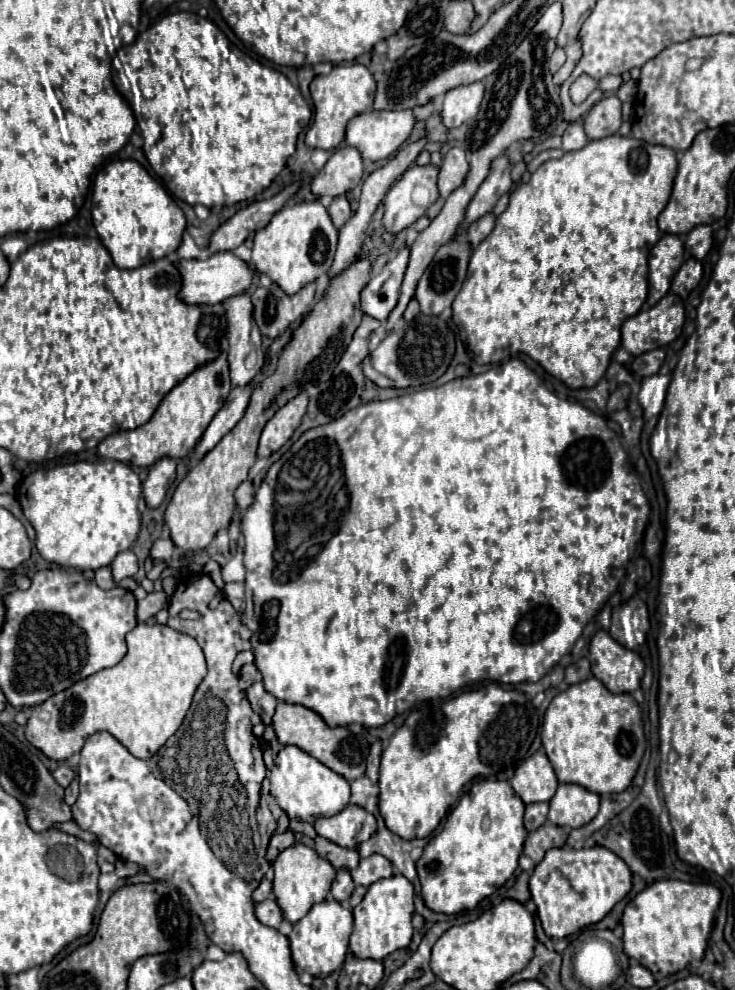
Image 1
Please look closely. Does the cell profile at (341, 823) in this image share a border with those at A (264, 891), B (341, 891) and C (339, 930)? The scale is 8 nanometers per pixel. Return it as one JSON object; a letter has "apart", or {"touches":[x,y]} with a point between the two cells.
{"A":"apart","B":"apart","C":"apart"}

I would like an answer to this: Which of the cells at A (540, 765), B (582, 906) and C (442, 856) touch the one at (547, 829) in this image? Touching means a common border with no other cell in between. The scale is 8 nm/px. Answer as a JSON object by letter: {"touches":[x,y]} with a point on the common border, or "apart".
{"A":"apart","B":{"touches":[546,851]},"C":{"touches":[524,842]}}

